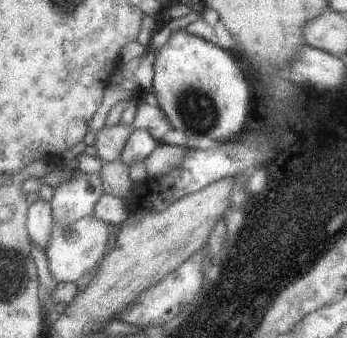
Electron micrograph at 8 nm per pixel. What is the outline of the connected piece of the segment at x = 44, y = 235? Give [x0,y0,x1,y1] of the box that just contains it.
[25,199,51,249]

